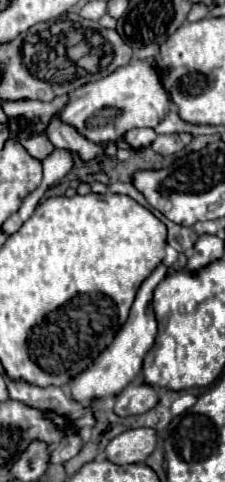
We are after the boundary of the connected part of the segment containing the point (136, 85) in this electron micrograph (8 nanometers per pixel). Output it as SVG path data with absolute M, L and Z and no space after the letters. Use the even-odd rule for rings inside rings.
M135 60L123 68L117 68L107 78L89 82L71 92L65 108L57 112L57 120L75 126L91 142L115 142L125 132L149 126L155 128L169 110L169 94L159 82L159 72L147 60Z

